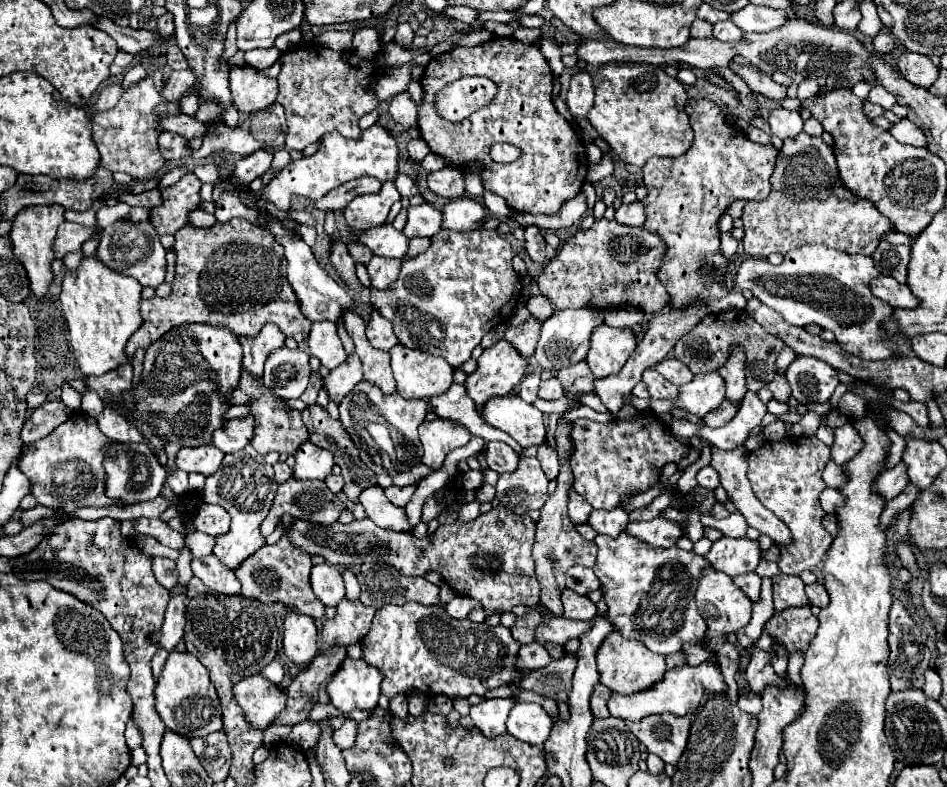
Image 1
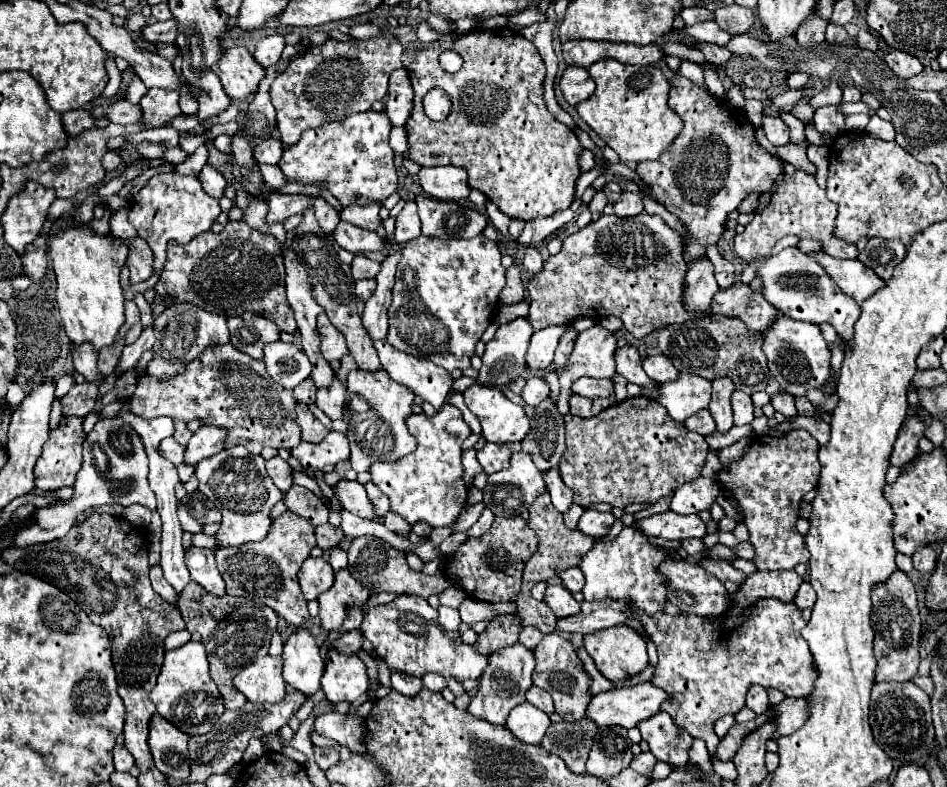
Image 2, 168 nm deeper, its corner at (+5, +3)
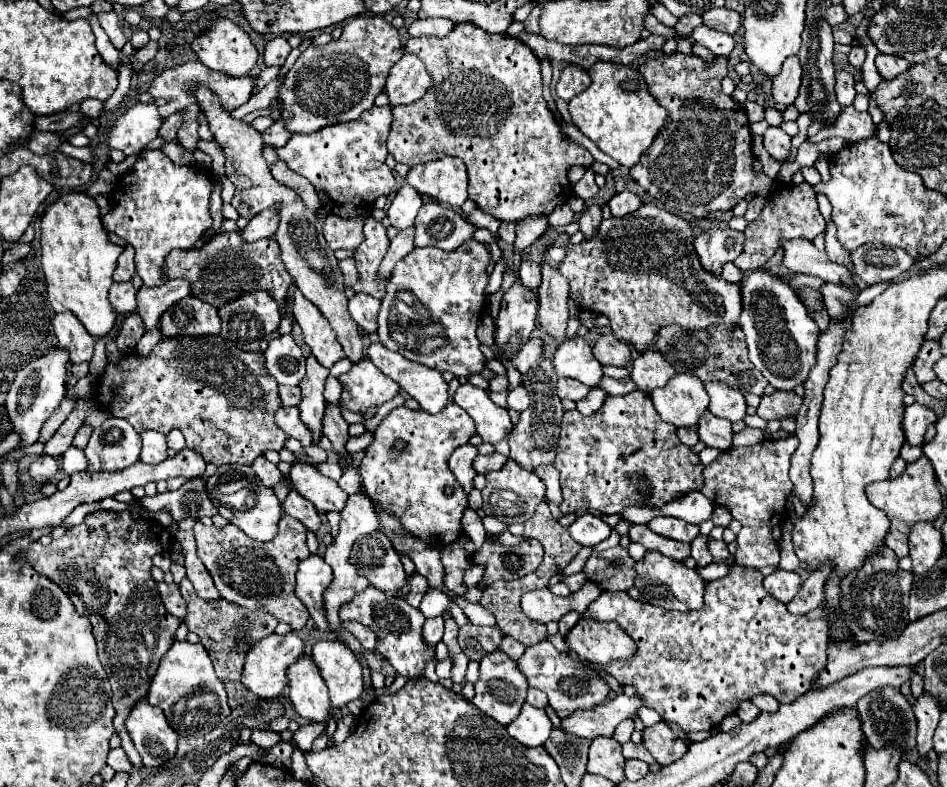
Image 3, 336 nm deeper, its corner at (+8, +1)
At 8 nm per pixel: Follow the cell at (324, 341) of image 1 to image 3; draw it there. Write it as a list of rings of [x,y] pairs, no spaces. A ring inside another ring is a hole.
[[[294,290],[292,300],[294,300],[292,312],[298,326],[302,328],[306,346],[324,368],[332,368],[334,362],[344,358],[344,350],[336,340],[334,330],[330,328],[324,314],[310,300],[306,300],[300,290]]]

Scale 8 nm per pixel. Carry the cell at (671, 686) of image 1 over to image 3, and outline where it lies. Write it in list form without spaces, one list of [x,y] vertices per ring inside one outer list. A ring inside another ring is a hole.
[[[620,694],[614,700],[606,700],[600,704],[600,708],[594,708],[592,712],[576,710],[572,716],[564,718],[560,728],[572,736],[594,740],[598,736],[612,736],[614,728],[636,714],[636,710],[642,706],[642,700],[638,696],[626,696]]]

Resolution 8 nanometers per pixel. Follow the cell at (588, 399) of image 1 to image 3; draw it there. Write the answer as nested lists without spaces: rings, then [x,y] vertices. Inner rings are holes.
[[[522,384],[516,386],[514,390],[510,390],[508,408],[516,410],[516,412],[524,412],[528,408],[528,402],[530,402],[530,398],[528,398],[528,392],[526,392],[526,388]]]

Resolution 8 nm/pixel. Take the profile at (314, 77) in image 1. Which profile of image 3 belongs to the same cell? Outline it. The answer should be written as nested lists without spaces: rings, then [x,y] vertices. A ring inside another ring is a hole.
[[[358,16],[352,18],[338,40],[330,40],[326,46],[310,46],[300,54],[296,64],[288,70],[286,80],[280,88],[280,100],[284,102],[282,116],[290,132],[316,132],[318,128],[332,126],[338,122],[358,120],[360,114],[374,106],[374,98],[384,90],[390,68],[402,58],[402,42],[398,30],[382,16]]]

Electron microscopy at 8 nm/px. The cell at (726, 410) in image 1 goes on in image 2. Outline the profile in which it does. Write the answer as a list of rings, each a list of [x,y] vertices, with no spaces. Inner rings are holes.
[[[701,410],[701,412],[697,412],[697,414],[693,414],[691,418],[687,418],[685,420],[685,426],[689,428],[689,430],[693,430],[693,432],[697,432],[697,434],[711,434],[711,432],[715,432],[715,420],[711,418],[711,414],[707,412],[707,410]]]

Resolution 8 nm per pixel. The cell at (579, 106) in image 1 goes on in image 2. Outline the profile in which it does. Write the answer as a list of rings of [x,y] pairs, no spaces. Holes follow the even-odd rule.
[[[567,66],[567,70],[563,72],[561,80],[559,80],[561,92],[565,96],[565,100],[571,106],[577,106],[579,102],[587,100],[587,96],[591,96],[595,92],[595,82],[589,78],[585,68],[575,68],[575,66]]]

